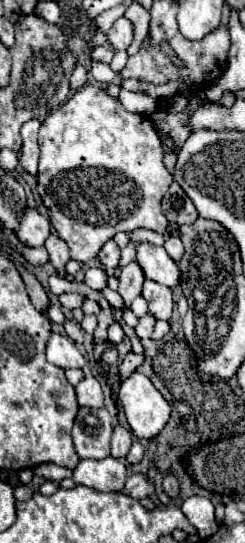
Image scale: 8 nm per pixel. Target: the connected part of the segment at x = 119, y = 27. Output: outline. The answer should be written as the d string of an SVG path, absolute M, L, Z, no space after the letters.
M121 16L109 28L109 32L101 32L101 30L95 32L95 36L91 38L91 48L109 44L115 52L119 52L119 50L127 50L127 46L131 44L131 40L133 40L133 24L131 24L131 20L127 20L125 16Z

